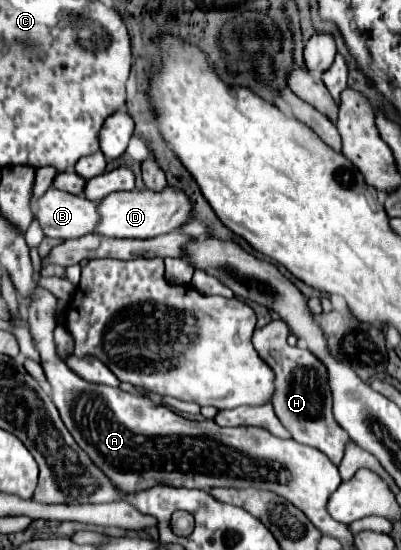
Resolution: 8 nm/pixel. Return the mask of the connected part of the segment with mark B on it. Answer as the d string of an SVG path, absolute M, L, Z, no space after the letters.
M50 188L34 202L34 216L48 238L68 240L90 234L98 224L96 204L84 196Z

